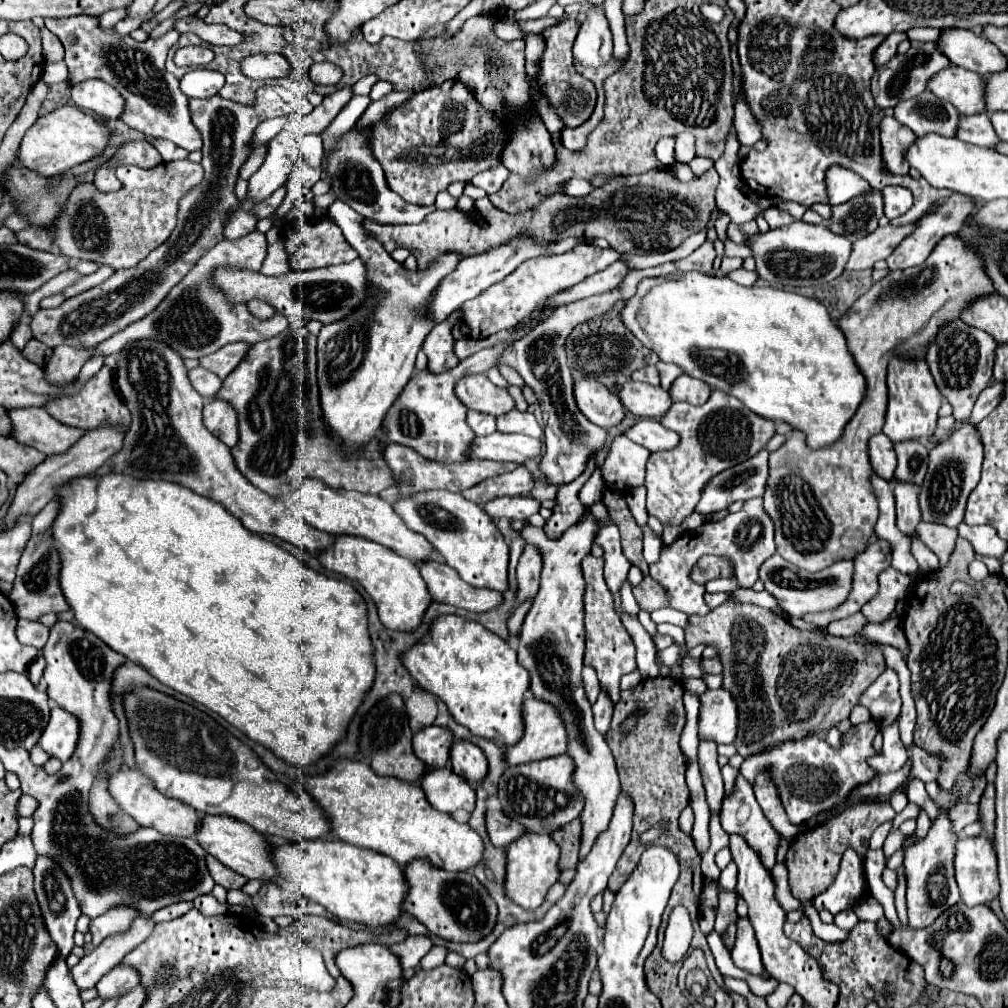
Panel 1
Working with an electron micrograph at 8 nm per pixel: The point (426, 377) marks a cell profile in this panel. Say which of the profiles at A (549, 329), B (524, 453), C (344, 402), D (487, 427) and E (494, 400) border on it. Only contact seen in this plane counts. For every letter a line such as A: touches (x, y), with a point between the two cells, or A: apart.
A: touches (503, 353)
B: touches (472, 446)
C: touches (396, 399)
D: touches (469, 425)
E: touches (455, 385)

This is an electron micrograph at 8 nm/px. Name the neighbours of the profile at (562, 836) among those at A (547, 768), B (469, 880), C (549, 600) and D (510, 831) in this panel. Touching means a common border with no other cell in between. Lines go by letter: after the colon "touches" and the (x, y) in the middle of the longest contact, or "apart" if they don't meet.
A: touches (565, 825)
B: apart
C: touches (580, 838)
D: apart

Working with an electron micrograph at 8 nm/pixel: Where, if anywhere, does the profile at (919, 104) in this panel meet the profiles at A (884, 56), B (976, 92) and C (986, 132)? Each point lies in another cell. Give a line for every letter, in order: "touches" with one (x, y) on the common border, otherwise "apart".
A: apart
B: touches (946, 101)
C: touches (957, 126)

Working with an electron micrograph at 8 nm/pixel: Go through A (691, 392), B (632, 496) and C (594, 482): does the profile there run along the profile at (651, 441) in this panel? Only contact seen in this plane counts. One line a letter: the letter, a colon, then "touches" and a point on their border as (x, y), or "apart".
A: apart
B: apart
C: apart

